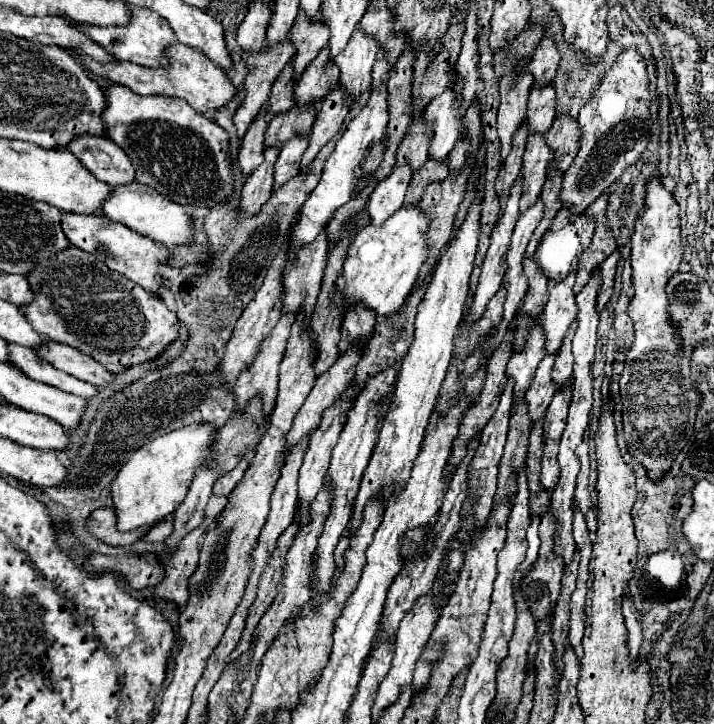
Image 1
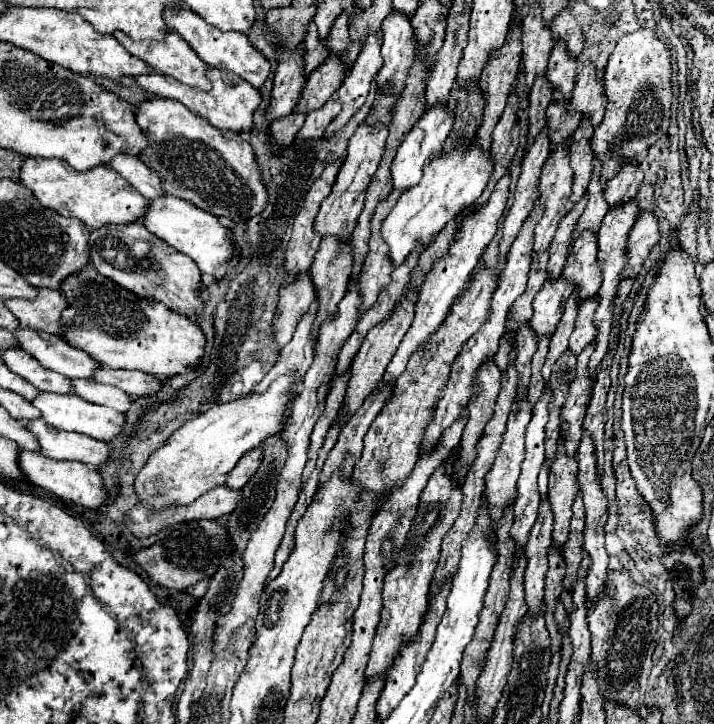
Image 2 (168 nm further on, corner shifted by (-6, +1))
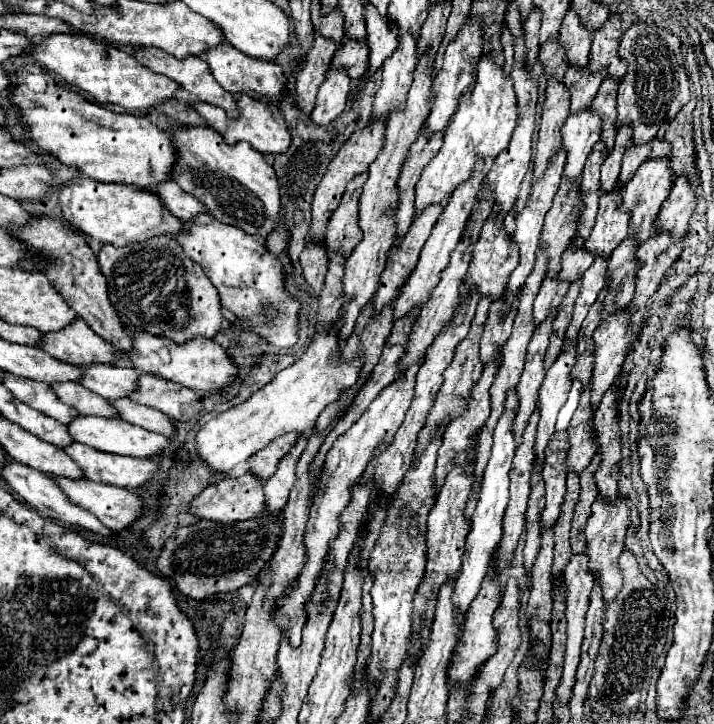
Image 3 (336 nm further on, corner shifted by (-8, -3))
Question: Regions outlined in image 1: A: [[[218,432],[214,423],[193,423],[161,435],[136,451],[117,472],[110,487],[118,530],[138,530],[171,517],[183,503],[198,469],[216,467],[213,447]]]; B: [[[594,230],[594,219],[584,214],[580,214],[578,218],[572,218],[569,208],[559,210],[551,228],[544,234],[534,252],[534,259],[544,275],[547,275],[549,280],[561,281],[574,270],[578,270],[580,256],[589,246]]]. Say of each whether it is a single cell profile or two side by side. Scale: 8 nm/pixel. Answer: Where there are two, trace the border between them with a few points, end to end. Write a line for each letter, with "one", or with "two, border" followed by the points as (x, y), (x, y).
A: one
B: one

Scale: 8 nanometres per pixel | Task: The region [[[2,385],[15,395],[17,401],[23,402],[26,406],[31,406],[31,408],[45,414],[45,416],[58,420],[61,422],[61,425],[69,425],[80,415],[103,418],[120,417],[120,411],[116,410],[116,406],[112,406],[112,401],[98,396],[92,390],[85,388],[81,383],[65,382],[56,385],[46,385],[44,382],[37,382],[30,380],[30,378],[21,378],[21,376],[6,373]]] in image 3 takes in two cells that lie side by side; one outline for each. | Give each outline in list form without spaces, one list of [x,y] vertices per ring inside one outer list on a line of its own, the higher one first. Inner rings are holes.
[[[11,373],[5,374],[2,385],[15,395],[17,401],[23,402],[26,406],[31,406],[45,416],[58,420],[61,425],[69,425],[80,416],[80,412],[76,408],[64,404],[58,398],[52,385],[33,381],[30,378],[21,378],[21,376],[15,376]]]
[[[65,382],[52,387],[64,404],[76,408],[82,416],[120,417],[120,411],[116,410],[116,406],[112,406],[112,401],[98,396],[81,383]]]

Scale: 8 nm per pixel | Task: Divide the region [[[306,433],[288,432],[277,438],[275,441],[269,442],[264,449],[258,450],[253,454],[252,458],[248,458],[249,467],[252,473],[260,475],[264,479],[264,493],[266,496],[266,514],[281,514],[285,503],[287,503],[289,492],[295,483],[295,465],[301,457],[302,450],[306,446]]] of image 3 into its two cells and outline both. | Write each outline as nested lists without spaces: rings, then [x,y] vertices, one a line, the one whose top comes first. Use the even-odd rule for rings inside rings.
[[[288,432],[275,441],[269,442],[268,446],[258,450],[252,458],[248,458],[248,465],[252,473],[260,475],[264,481],[273,477],[277,473],[280,462],[288,457],[290,450],[296,446],[299,439],[299,432]]]
[[[306,433],[300,434],[296,446],[293,446],[288,457],[277,467],[277,473],[265,481],[266,514],[279,515],[285,508],[289,492],[296,479],[295,465],[306,446],[306,435]]]

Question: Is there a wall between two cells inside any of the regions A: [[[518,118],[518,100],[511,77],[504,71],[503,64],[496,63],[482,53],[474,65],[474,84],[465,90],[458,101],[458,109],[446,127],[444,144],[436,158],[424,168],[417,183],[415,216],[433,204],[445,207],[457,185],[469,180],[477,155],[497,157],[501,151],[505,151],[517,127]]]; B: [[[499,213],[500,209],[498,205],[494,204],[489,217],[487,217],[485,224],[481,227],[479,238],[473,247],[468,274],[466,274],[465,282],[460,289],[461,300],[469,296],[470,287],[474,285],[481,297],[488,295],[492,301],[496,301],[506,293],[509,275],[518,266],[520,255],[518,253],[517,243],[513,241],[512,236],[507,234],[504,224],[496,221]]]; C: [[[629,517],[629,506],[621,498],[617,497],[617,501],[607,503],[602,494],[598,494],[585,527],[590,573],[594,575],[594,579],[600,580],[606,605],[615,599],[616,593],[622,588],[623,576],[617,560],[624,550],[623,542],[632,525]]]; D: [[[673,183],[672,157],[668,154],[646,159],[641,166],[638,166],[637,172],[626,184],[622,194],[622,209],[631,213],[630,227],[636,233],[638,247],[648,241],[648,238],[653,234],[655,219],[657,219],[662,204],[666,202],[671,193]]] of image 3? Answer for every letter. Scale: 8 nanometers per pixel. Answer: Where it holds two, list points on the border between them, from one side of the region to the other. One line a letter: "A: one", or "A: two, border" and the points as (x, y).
A: one
B: one
C: one
D: one

